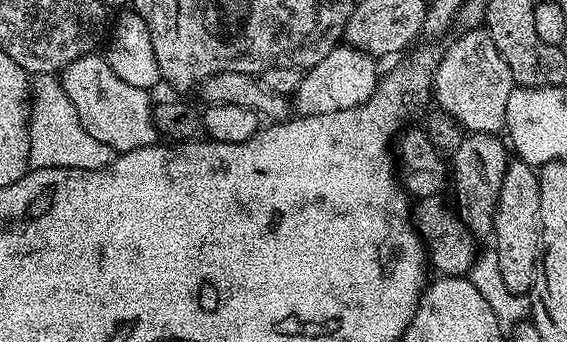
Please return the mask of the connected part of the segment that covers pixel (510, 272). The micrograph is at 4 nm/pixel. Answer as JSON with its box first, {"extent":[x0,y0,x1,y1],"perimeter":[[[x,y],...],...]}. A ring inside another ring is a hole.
{"extent":[494,158,542,296],"perimeter":[[[512,158],[508,161],[508,169],[502,178],[502,190],[498,194],[496,216],[494,217],[494,250],[498,254],[498,266],[502,269],[502,279],[514,294],[524,296],[538,280],[538,265],[542,260],[542,237],[540,235],[540,178],[537,169],[525,160]]]}

